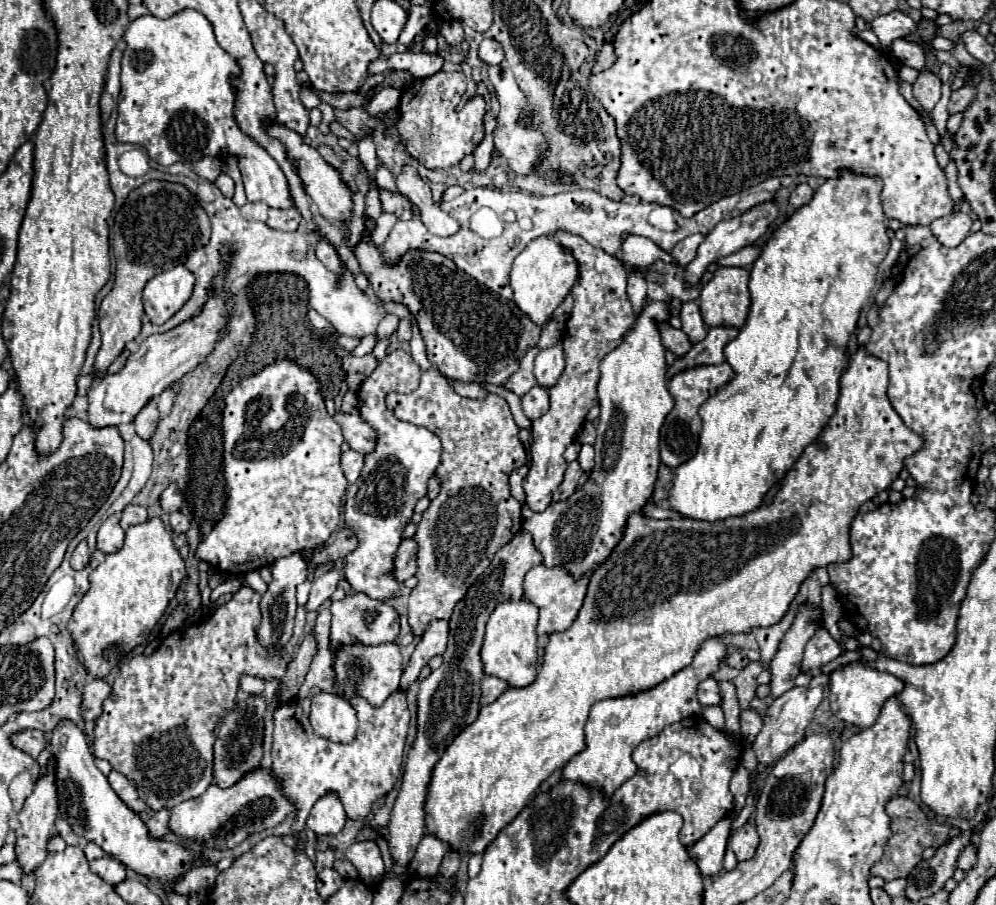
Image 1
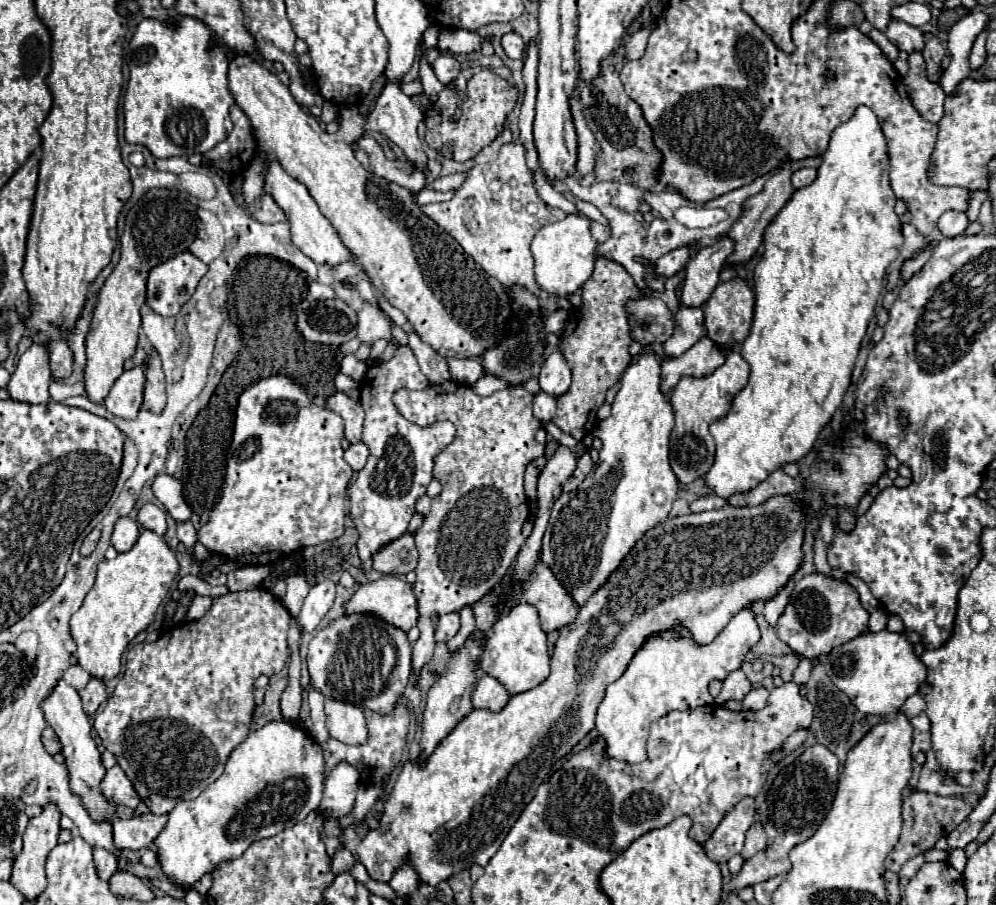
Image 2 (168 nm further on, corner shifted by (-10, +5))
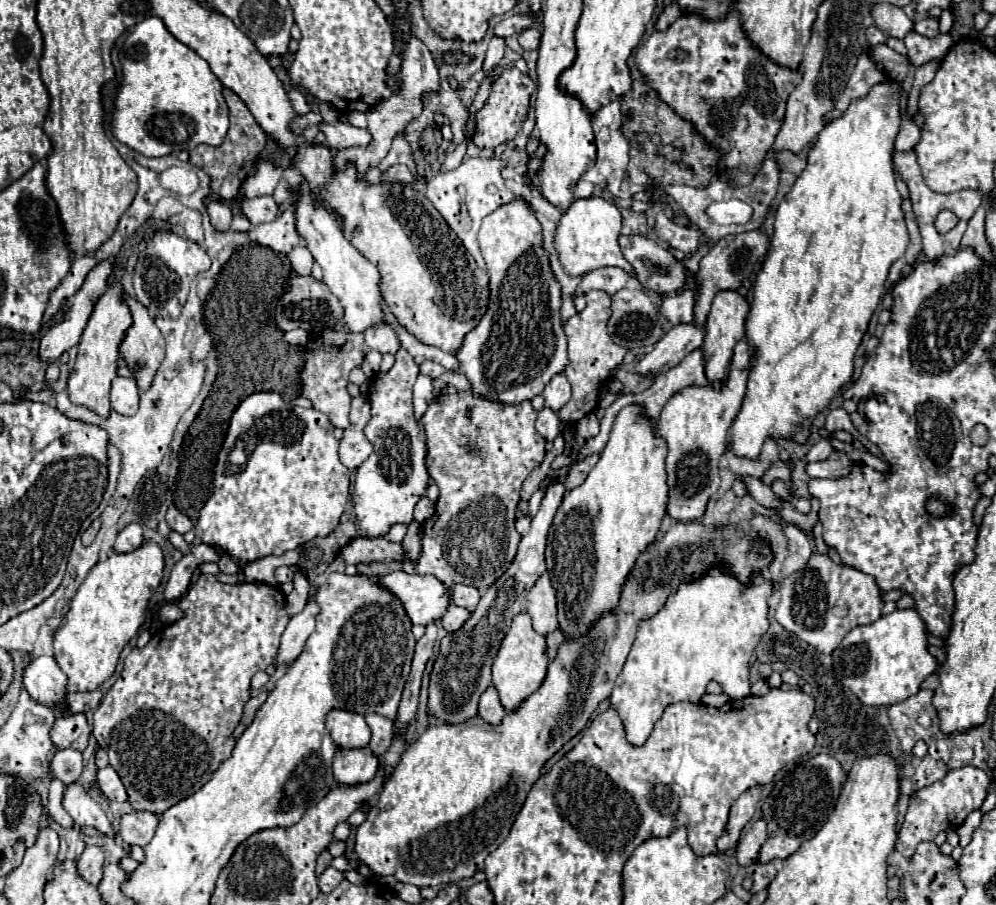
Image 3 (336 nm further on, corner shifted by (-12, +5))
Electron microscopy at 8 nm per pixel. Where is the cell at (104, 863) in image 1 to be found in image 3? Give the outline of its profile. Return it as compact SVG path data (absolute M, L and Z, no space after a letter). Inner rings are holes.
M85 847L85 851L75 859L79 877L91 885L99 885L103 877L103 851L99 847Z

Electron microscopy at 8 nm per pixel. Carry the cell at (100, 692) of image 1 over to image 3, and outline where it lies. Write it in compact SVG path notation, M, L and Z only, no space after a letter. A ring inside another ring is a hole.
M85 691L85 693L67 693L65 695L65 707L69 713L89 713L99 707L101 691Z

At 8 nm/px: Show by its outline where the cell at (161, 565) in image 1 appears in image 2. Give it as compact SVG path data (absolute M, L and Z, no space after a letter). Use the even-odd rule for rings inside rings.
M151 529L139 533L133 549L119 553L111 561L97 565L93 589L87 593L81 609L71 617L71 637L77 643L75 657L79 665L99 679L113 679L121 671L121 655L143 629L147 629L157 613L157 607L171 591L179 573L179 561L165 537Z

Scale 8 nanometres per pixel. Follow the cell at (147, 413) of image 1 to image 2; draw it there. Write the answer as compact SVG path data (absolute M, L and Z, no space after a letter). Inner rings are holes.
M151 351L147 359L147 383L145 383L145 399L143 407L153 413L161 413L165 409L167 397L165 397L165 375L161 371L161 359L155 351Z

